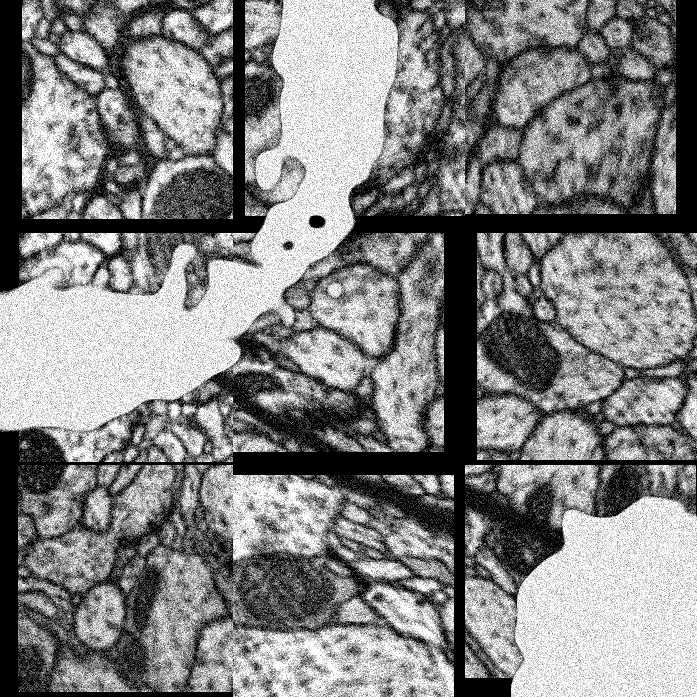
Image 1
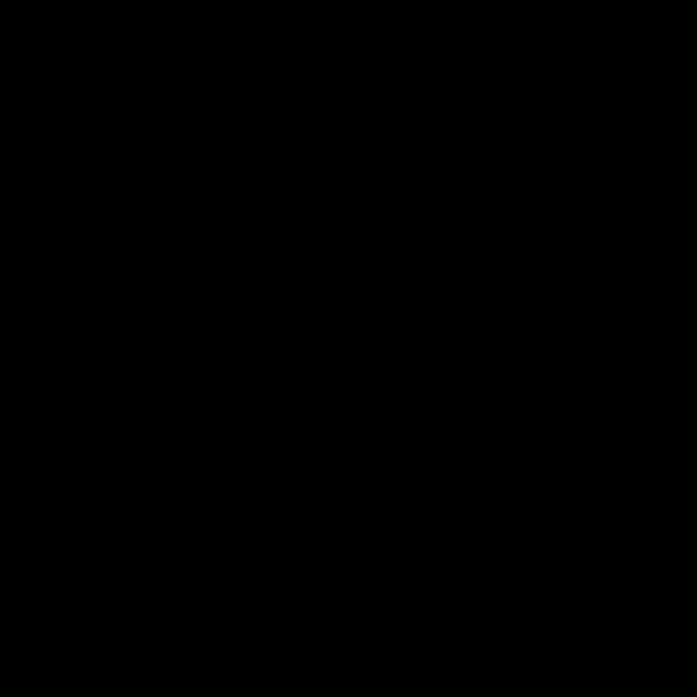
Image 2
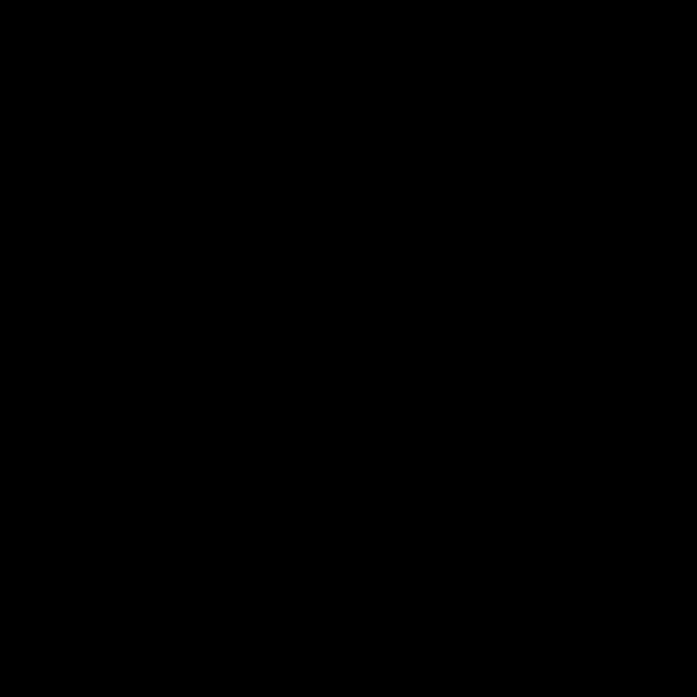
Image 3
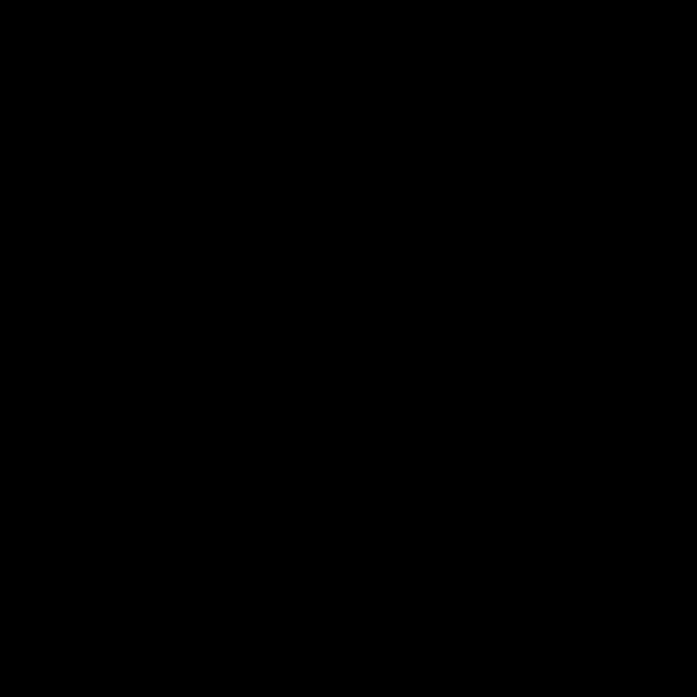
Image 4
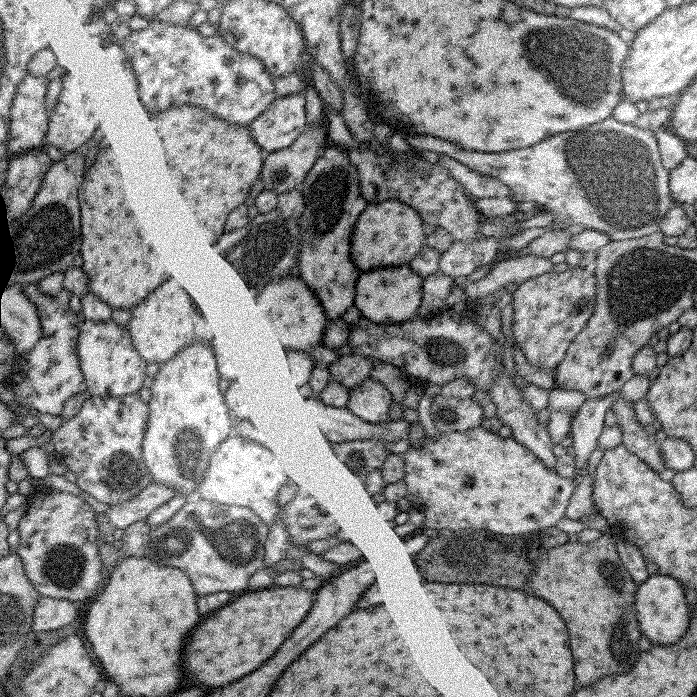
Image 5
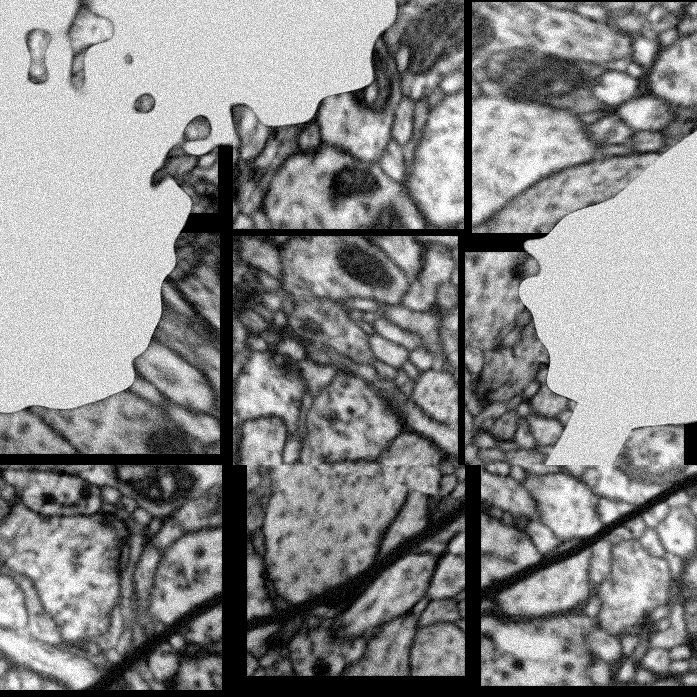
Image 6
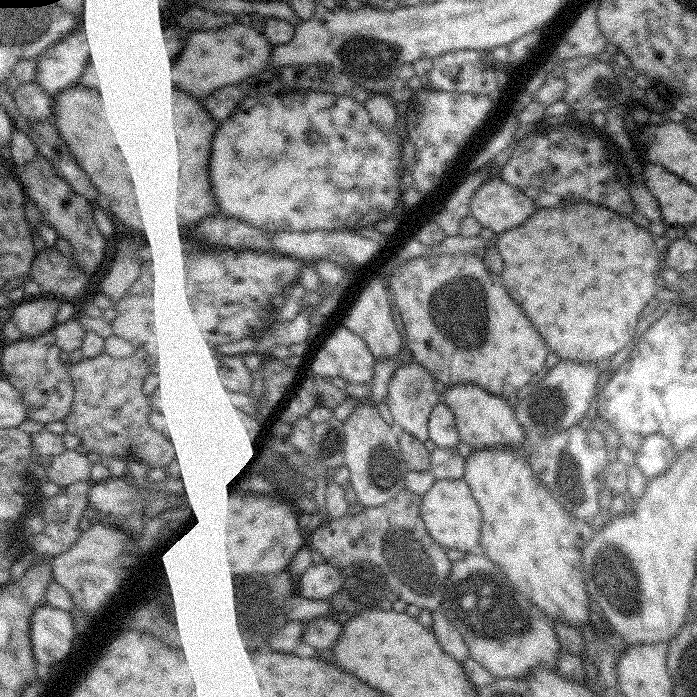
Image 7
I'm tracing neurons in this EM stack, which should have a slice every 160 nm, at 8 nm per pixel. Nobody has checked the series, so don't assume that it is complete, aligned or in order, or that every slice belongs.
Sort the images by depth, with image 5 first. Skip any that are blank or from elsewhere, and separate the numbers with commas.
5, 1, 7, 6

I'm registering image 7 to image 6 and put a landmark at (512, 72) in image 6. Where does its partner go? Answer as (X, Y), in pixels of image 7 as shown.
(370, 581)

